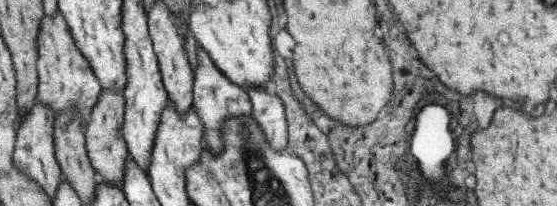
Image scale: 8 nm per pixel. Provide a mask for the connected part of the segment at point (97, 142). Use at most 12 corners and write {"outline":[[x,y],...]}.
{"outline":[[100,89],[84,131],[97,178],[122,188],[124,96]]}

